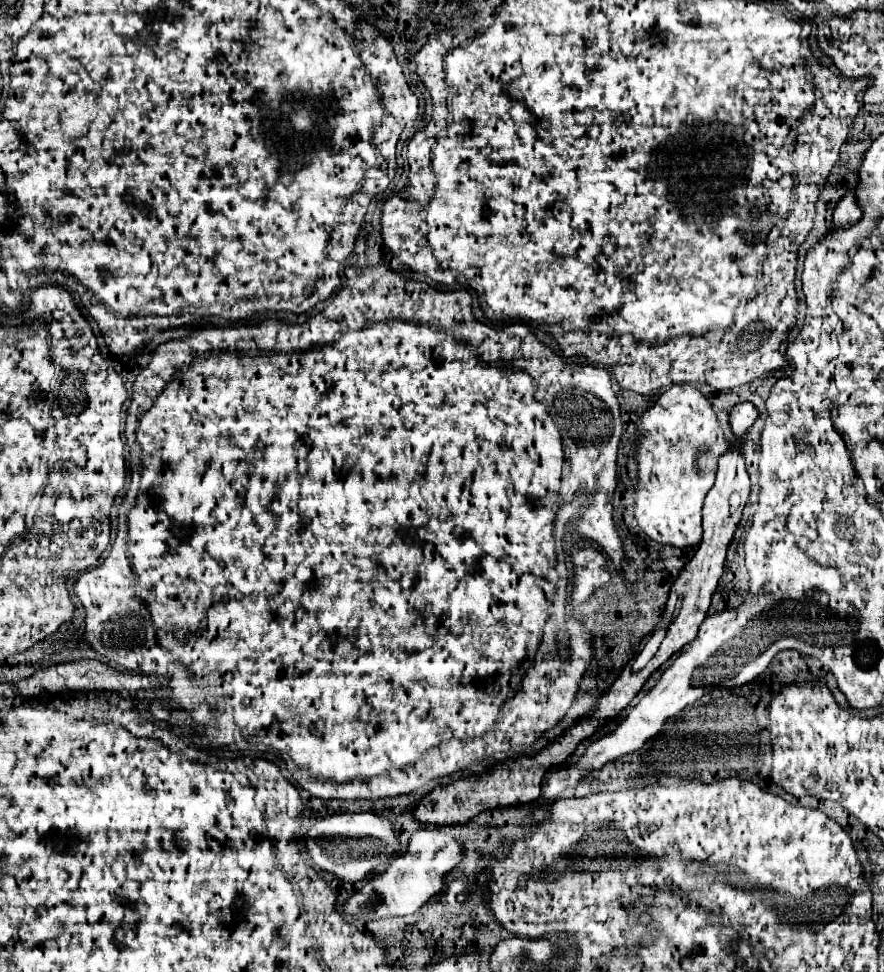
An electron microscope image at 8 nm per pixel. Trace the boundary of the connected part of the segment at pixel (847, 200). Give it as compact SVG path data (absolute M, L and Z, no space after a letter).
M846 193L834 209L834 227L844 227L860 219L860 209L854 205L854 193Z

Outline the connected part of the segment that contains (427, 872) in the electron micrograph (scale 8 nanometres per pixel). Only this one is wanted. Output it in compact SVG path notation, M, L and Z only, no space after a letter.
M418 829L410 837L408 853L396 861L370 883L366 883L356 895L352 895L344 907L344 913L370 923L382 917L398 917L416 913L432 895L442 891L444 877L456 869L464 859L464 843L432 829Z

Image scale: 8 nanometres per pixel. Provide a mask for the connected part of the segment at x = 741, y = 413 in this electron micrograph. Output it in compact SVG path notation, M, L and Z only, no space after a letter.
M738 403L734 405L734 409L730 411L730 423L732 423L732 429L738 437L744 437L748 427L754 423L754 419L758 417L758 411L752 403Z

